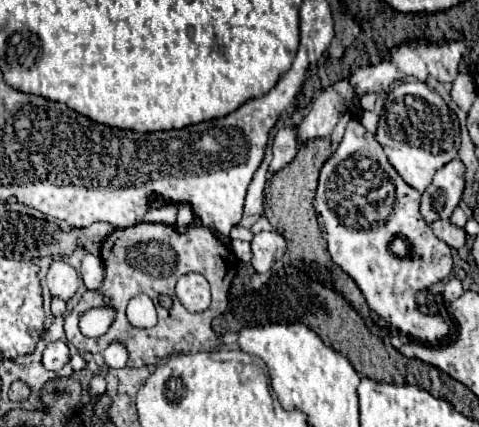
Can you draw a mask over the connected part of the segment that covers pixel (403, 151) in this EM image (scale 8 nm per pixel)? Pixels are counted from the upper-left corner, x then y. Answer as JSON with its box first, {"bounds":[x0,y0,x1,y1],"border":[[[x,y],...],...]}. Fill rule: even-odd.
{"bounds":[375,83,459,193],"border":[[[401,83],[385,99],[385,111],[379,119],[375,139],[383,147],[389,163],[407,185],[423,193],[435,171],[457,157],[459,123],[447,103],[425,83]]]}

